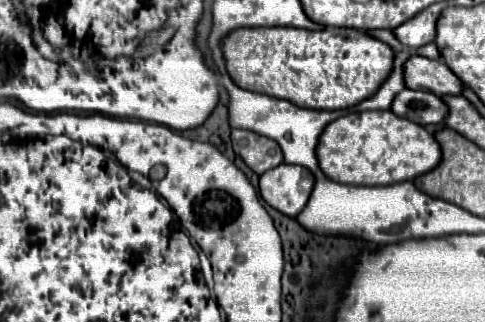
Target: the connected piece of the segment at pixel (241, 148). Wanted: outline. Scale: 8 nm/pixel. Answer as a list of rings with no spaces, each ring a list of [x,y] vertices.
[[[232,130],[234,152],[252,168],[256,174],[264,174],[270,168],[282,164],[282,150],[274,140],[268,140],[256,132]]]

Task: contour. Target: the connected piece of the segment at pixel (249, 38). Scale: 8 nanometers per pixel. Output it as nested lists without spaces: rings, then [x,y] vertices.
[[[238,28],[222,38],[226,70],[236,86],[314,110],[340,110],[370,98],[392,70],[392,50],[362,30]]]

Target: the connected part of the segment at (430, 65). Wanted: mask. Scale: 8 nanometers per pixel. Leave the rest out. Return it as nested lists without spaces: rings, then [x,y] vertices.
[[[412,54],[404,64],[404,84],[410,90],[424,90],[436,96],[462,92],[462,82],[446,64],[418,54]]]

